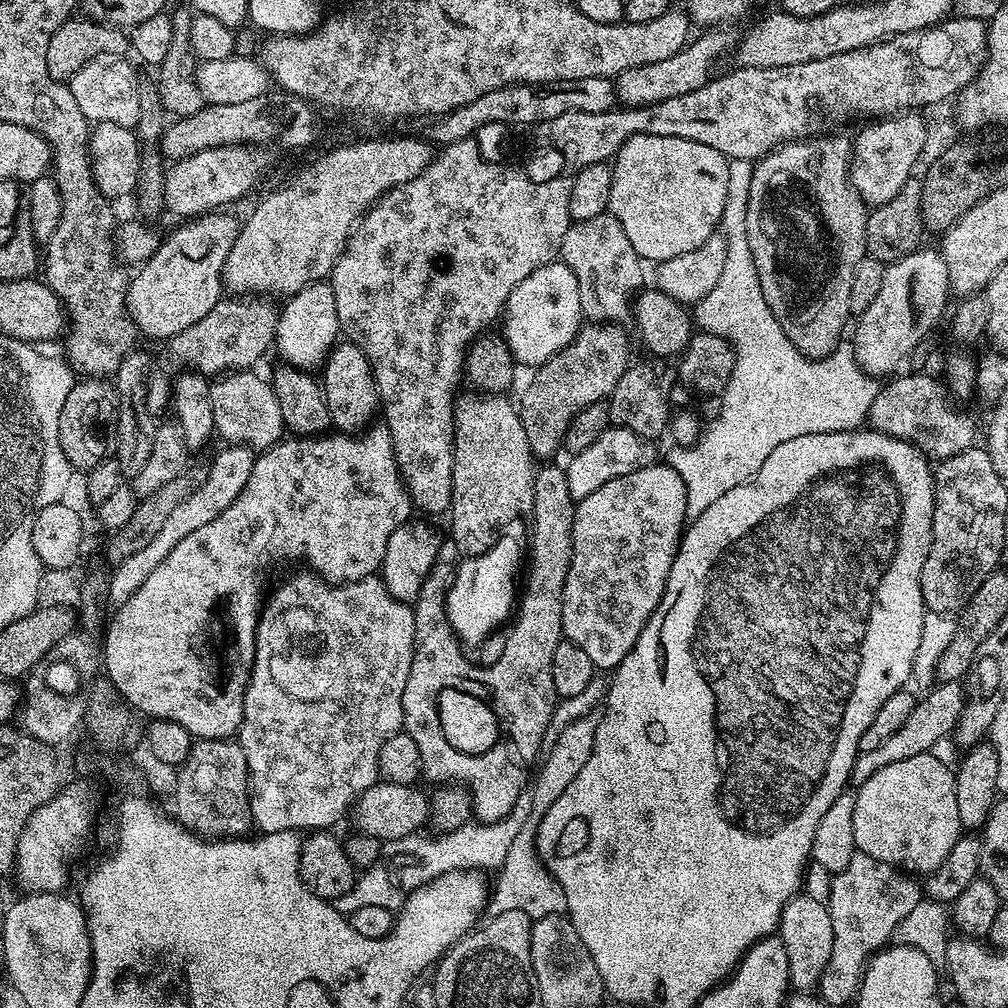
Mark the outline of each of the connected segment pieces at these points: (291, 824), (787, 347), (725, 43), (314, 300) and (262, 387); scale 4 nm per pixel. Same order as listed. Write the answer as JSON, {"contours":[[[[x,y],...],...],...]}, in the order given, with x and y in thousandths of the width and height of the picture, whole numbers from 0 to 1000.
{"contours":[[[[309,565],[286,571],[270,587],[270,592],[261,596],[254,616],[253,642],[248,656],[246,679],[242,682],[240,716],[236,737],[244,750],[246,761],[246,799],[250,805],[251,818],[259,826],[280,823],[325,823],[337,813],[346,809],[347,803],[359,787],[375,776],[375,748],[383,736],[401,720],[399,688],[403,685],[403,673],[407,673],[409,646],[411,645],[411,609],[404,598],[391,593],[376,570],[364,571],[346,579],[327,579]]],[[[723,159],[722,184],[720,185],[720,204],[716,208],[713,229],[720,236],[720,261],[708,288],[700,292],[688,306],[688,321],[695,329],[715,333],[721,337],[729,349],[727,369],[722,382],[713,394],[714,410],[693,430],[693,436],[686,443],[668,443],[665,459],[681,482],[681,510],[688,517],[696,506],[716,494],[720,486],[736,482],[756,466],[756,458],[784,435],[796,435],[796,431],[823,431],[824,429],[847,429],[860,418],[863,403],[874,387],[870,374],[853,364],[844,344],[834,343],[825,348],[824,353],[814,357],[805,357],[797,353],[780,335],[780,327],[772,323],[772,315],[764,312],[760,296],[756,296],[756,283],[752,280],[752,268],[748,268],[748,252],[744,252],[744,240],[740,240],[740,200],[744,196],[744,177],[747,160]]],[[[698,30],[694,37],[684,39],[673,54],[665,58],[657,58],[657,62],[645,62],[641,65],[625,65],[625,69],[617,69],[609,77],[612,100],[621,107],[640,107],[649,101],[657,101],[661,97],[673,97],[677,93],[685,93],[685,89],[692,89],[707,78],[706,63],[721,50],[727,47],[726,40],[718,30]]],[[[314,280],[304,284],[285,295],[281,302],[274,314],[272,338],[273,348],[278,348],[277,356],[291,365],[316,366],[325,350],[333,344],[338,332],[335,308],[331,308],[331,288],[328,281]]],[[[254,367],[224,369],[213,374],[208,380],[208,404],[212,406],[213,432],[219,433],[226,440],[241,440],[244,444],[261,446],[277,440],[283,432],[284,426],[280,419],[280,406],[276,404],[276,395],[269,380],[263,374],[261,377]]]]}

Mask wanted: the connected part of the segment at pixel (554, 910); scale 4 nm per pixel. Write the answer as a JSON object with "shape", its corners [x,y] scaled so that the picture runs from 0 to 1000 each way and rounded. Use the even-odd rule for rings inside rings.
{"shape":[[[522,819],[514,827],[514,831],[510,831],[510,839],[506,839],[506,847],[502,847],[502,855],[494,862],[493,869],[496,870],[493,871],[492,877],[490,873],[490,880],[482,898],[484,909],[493,909],[499,904],[518,903],[524,910],[532,913],[563,906],[562,889],[558,879],[540,860],[536,849],[532,846],[531,820]]]}

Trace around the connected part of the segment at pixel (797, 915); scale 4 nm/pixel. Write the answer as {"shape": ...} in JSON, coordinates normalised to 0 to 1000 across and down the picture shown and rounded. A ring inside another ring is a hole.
{"shape":[[[799,887],[787,889],[774,908],[772,928],[784,953],[785,979],[791,985],[809,985],[813,979],[815,962],[823,954],[823,942],[827,942],[827,915],[823,915],[820,896]]]}

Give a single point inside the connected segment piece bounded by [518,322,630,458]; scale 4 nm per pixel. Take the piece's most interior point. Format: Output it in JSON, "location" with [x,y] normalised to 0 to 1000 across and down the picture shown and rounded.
{"location":[582,366]}

